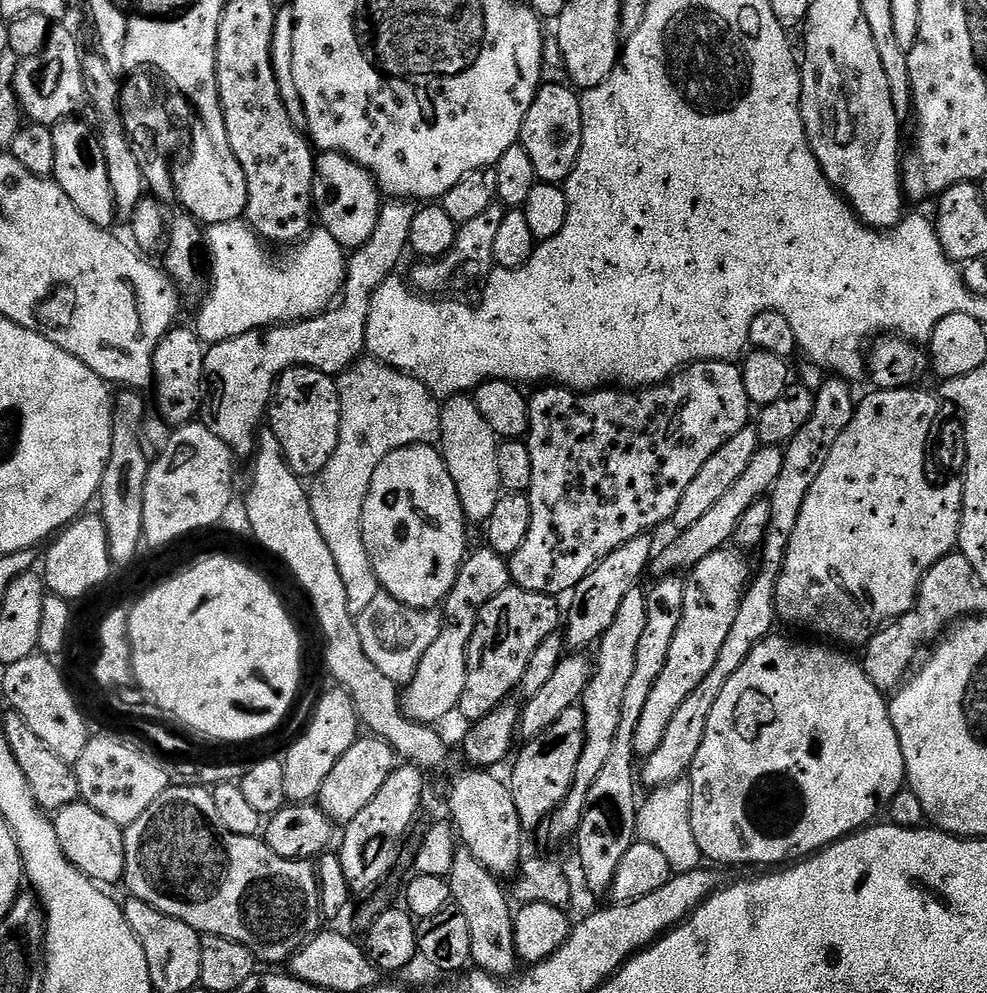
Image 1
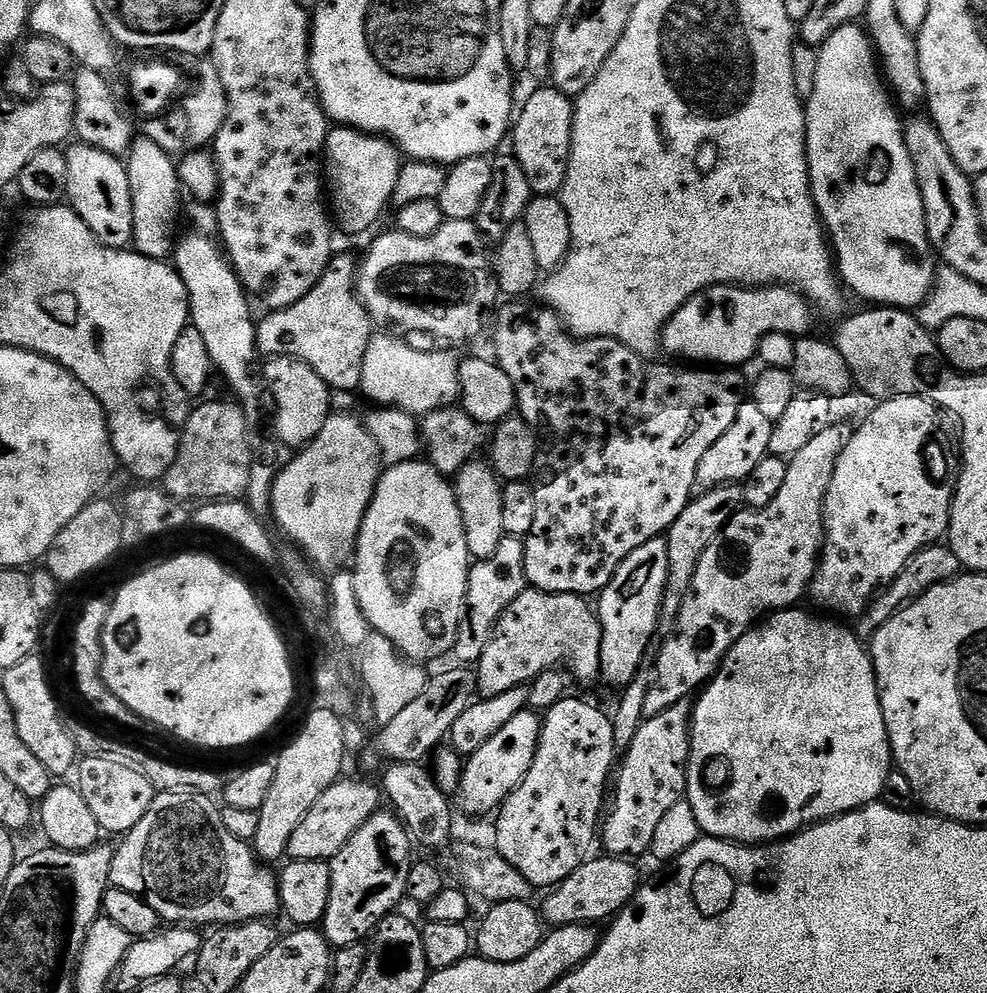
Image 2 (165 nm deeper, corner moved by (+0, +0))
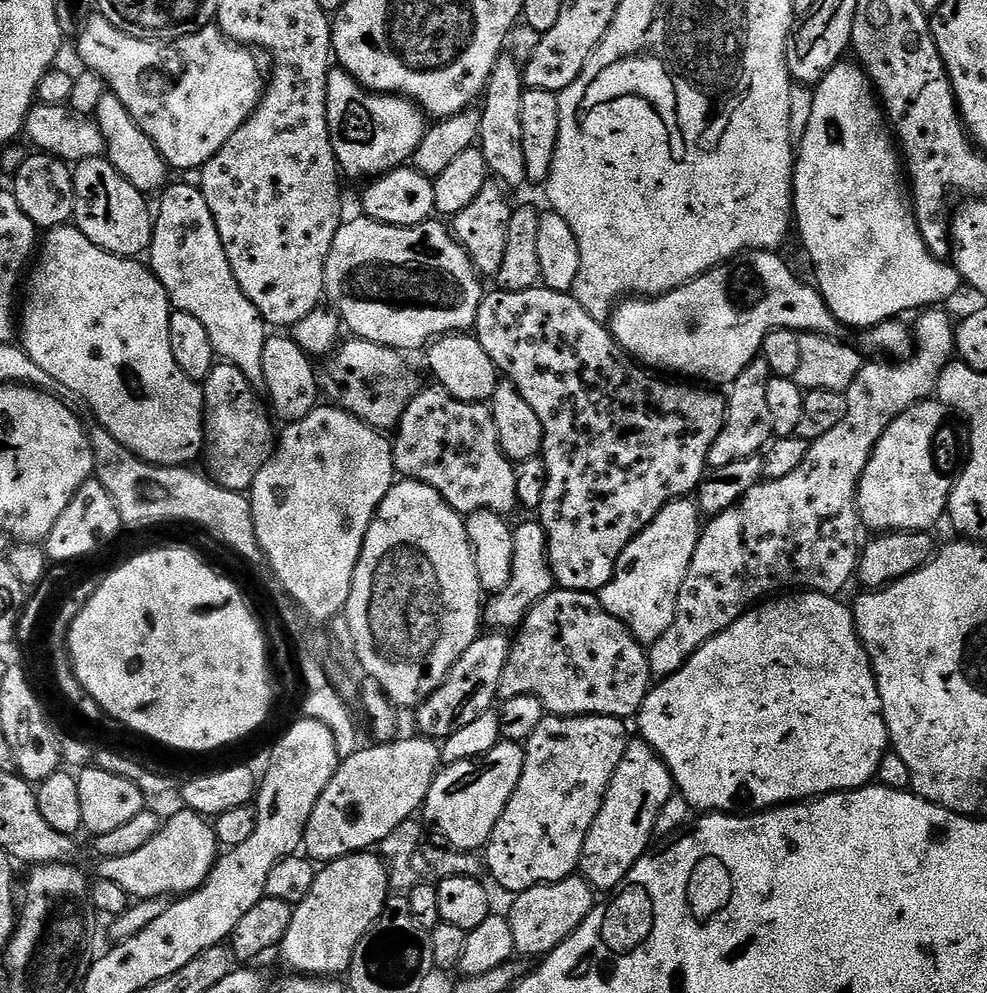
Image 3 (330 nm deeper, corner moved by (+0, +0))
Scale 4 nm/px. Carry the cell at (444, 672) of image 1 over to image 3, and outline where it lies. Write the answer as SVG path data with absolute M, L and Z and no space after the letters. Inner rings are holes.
M535 519L528 520L525 524L515 525L512 537L514 566L510 570L510 582L506 582L501 592L489 595L482 608L483 623L492 630L519 629L531 608L554 590L552 571L548 565L548 539L544 527Z

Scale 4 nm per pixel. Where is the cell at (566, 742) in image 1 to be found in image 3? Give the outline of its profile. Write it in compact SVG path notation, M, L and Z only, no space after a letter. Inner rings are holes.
M545 715L542 726L538 726L538 730L534 730L534 734L526 742L522 778L518 778L518 786L514 790L510 802L506 802L506 810L502 810L502 814L498 818L498 822L494 826L494 830L482 852L483 859L486 861L486 872L489 872L496 879L498 887L505 888L506 891L512 892L511 894L519 894L539 884L553 884L559 880L564 880L579 869L580 855L582 854L582 846L586 842L586 834L590 830L590 826L594 826L594 818L598 818L598 810L602 806L606 790L614 778L614 770L618 770L618 762L622 762L622 754L626 750L630 739L630 733L624 729L624 724L623 719L615 716Z

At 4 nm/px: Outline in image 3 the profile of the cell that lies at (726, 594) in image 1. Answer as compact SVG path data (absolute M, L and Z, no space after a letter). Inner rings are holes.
M924 310L919 316L916 332L914 328L916 357L913 360L897 359L889 362L884 358L876 358L871 361L873 364L861 363L846 393L848 405L842 422L838 422L834 430L822 434L822 438L809 443L806 458L802 458L802 466L786 474L786 478L755 484L740 499L739 504L711 517L703 525L686 582L682 582L682 590L678 594L674 622L670 622L670 630L666 630L666 634L662 634L662 638L658 638L658 642L647 649L648 665L657 681L682 670L684 663L710 638L730 627L757 602L773 594L785 590L807 590L836 596L848 583L853 583L862 547L862 525L856 505L856 491L866 470L866 462L870 462L870 454L882 434L886 434L890 422L894 422L894 418L902 415L910 406L929 399L935 393L942 370L954 356L954 320L944 310Z

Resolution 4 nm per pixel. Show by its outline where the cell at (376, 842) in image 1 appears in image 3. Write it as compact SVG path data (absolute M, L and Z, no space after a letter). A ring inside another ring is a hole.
M375 851L354 852L351 856L327 861L317 871L314 886L310 886L310 894L306 894L301 904L295 905L290 930L286 930L286 938L279 944L278 952L284 955L284 960L292 967L289 969L293 973L339 977L347 973L358 942L362 942L366 930L370 930L373 922L384 913L389 899L388 866Z

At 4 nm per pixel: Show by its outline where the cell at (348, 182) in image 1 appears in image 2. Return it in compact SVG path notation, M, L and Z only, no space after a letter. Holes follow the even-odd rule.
M336 126L328 133L324 147L323 175L326 177L326 196L334 224L350 235L368 232L380 220L380 215L392 204L394 186L402 163L402 153L391 140L370 136L357 128Z

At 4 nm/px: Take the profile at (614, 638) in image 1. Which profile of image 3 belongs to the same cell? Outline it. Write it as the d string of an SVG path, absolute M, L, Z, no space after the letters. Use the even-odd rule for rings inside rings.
M695 499L672 500L654 522L639 532L630 546L626 546L610 582L598 593L604 609L622 621L641 644L651 646L670 630L678 606L678 594L682 582L686 582L701 531L702 513Z

